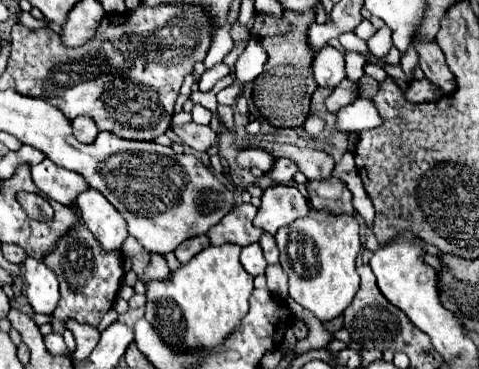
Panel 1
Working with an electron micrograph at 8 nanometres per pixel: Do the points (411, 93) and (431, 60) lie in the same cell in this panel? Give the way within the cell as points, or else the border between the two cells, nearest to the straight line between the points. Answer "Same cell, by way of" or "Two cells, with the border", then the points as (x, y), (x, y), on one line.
Two cells, with the border (425, 78), (429, 79), (429, 81), (432, 81), (435, 85), (438, 85), (438, 88), (441, 88), (441, 91), (444, 94)

